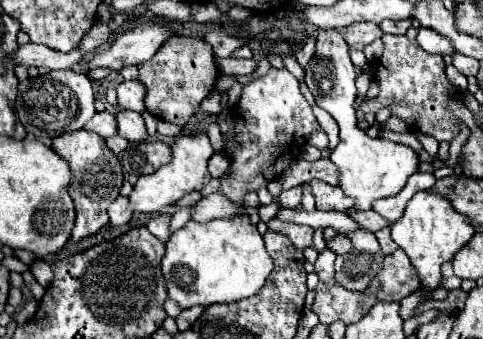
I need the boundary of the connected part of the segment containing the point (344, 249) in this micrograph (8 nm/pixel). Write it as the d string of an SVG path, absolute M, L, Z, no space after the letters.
M337 233L333 239L329 239L329 241L325 241L327 243L327 247L335 253L335 255L345 255L345 253L349 253L349 249L351 249L351 241L345 237L345 235L341 235L341 233Z

